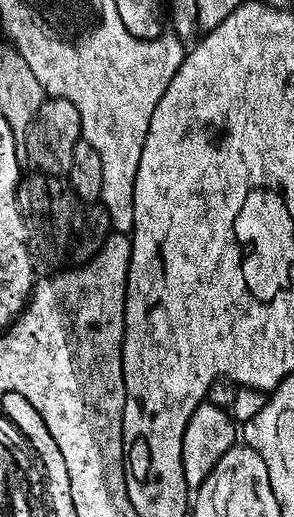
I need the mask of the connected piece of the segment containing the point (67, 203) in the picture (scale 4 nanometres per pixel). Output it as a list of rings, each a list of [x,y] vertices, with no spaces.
[[[43,172],[25,173],[16,186],[18,208],[28,233],[28,255],[37,275],[51,276],[91,262],[112,230],[103,205],[82,200],[63,177]]]

